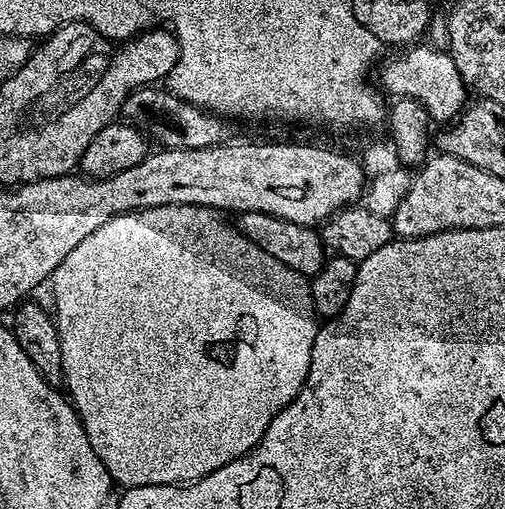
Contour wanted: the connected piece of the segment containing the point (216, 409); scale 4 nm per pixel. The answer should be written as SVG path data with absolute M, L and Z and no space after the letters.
M180 203L126 211L105 221L95 233L89 233L89 237L85 237L85 241L81 241L51 274L49 288L55 298L53 318L61 341L62 386L83 422L93 453L97 453L101 465L105 465L120 488L194 483L221 469L221 465L229 465L229 461L248 455L261 441L265 429L269 429L269 421L273 421L279 411L284 411L305 385L313 341L320 329L308 276L299 275L289 269L289 265L281 265L281 261L269 257L269 253L239 232L238 226L231 224L230 227L223 219L226 218L214 207Z

